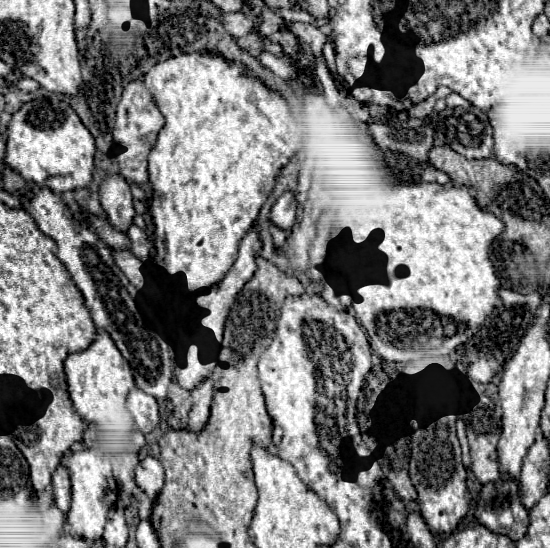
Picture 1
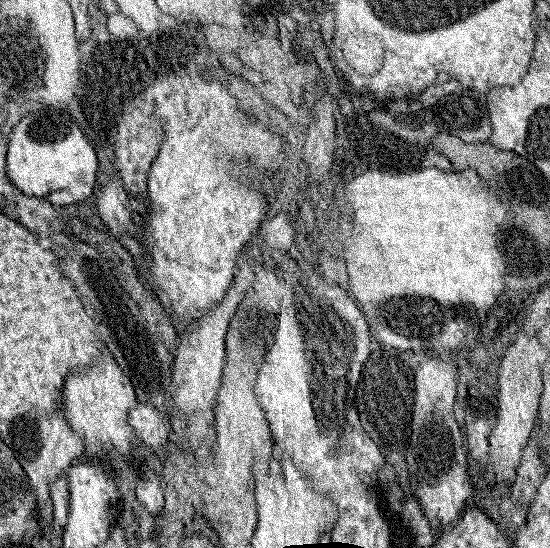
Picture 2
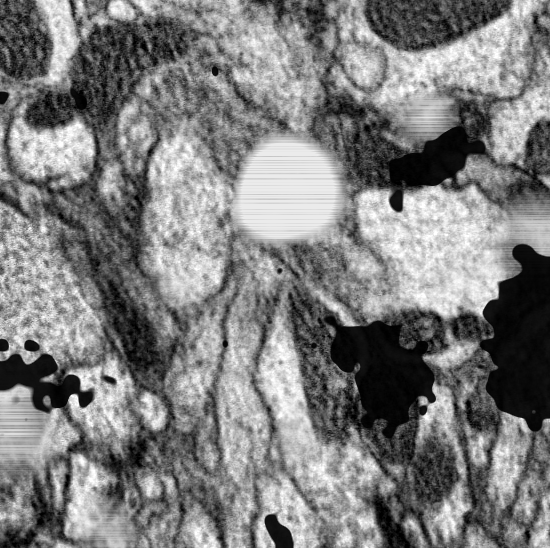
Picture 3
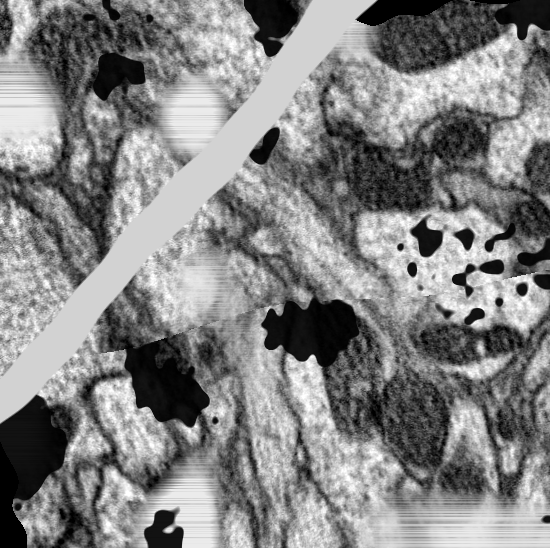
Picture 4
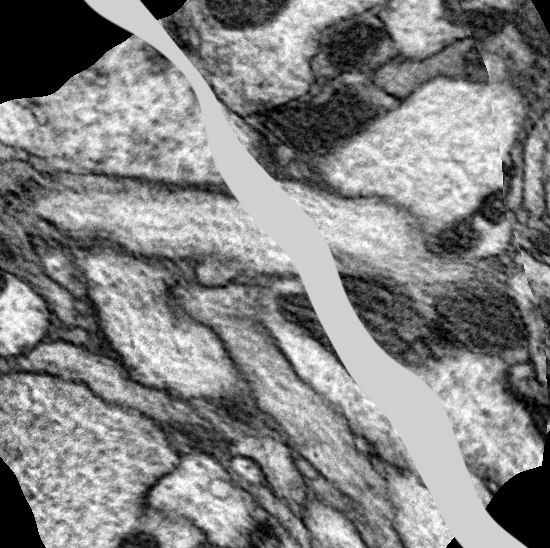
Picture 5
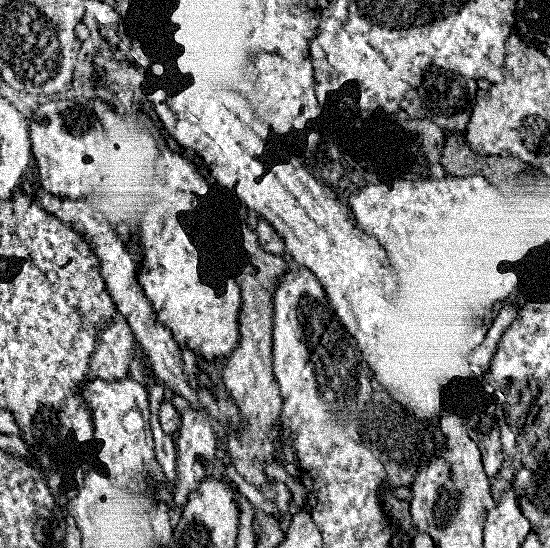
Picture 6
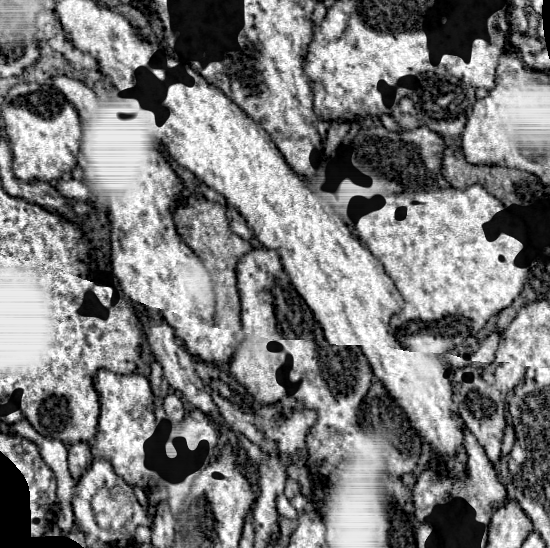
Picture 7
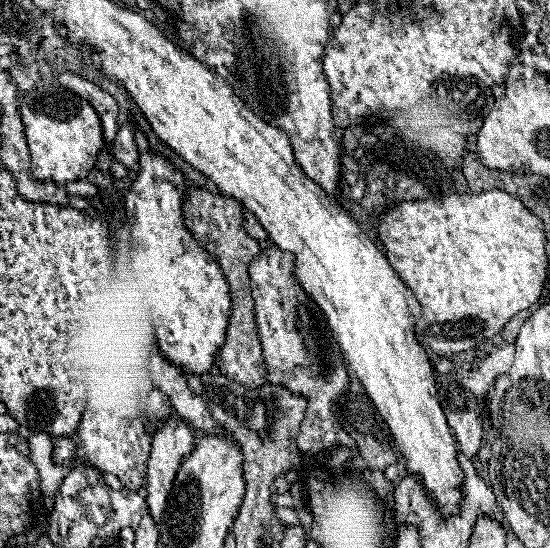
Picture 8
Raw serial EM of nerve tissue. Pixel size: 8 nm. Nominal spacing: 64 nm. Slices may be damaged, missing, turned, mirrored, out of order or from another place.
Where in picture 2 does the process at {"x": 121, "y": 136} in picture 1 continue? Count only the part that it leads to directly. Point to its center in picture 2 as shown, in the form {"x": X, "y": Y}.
{"x": 140, "y": 136}

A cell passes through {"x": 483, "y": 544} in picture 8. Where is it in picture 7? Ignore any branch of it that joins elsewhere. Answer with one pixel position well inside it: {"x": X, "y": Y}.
{"x": 510, "y": 526}

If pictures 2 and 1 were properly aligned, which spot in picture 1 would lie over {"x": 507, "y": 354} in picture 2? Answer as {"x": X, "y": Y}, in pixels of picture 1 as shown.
{"x": 508, "y": 368}

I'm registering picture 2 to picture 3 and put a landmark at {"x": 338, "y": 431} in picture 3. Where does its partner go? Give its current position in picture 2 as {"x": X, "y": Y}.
{"x": 337, "y": 417}

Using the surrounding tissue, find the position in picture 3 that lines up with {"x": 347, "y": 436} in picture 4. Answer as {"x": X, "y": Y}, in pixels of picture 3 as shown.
{"x": 324, "y": 434}

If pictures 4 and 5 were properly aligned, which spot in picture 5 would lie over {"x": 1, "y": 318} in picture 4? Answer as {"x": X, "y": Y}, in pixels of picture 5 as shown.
{"x": 80, "y": 486}

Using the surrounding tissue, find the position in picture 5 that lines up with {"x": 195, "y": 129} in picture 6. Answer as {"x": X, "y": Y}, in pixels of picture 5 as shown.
{"x": 87, "y": 227}

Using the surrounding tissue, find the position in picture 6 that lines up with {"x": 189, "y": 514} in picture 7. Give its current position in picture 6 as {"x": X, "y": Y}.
{"x": 185, "y": 524}

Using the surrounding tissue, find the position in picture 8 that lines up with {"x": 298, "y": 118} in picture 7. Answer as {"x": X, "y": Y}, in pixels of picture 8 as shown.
{"x": 315, "y": 121}

